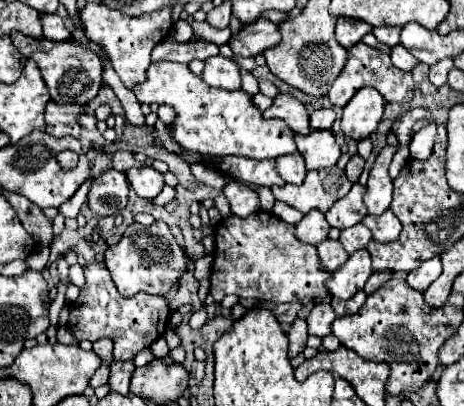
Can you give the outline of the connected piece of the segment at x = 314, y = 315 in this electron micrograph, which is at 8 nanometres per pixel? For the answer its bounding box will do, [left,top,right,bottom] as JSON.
[306,303,336,337]

